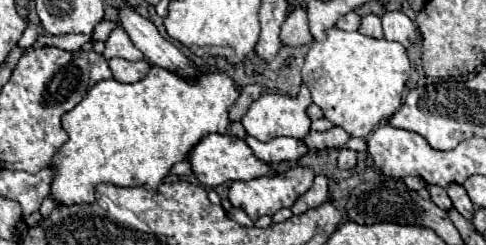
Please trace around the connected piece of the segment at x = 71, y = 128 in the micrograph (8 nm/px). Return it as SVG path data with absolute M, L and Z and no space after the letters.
M151 67L149 75L147 75L145 79L141 79L141 81L137 81L137 83L129 83L129 85L119 83L119 81L115 81L115 79L95 83L95 85L87 91L87 95L83 97L83 101L77 103L71 111L67 111L67 113L61 117L61 127L63 127L63 131L69 135L69 139L59 147L59 151L53 155L53 159L51 159L51 163L49 163L49 167L51 167L51 171L53 171L53 181L51 181L51 193L49 193L49 197L51 197L55 203L59 203L59 205L81 205L81 203L93 203L93 201L95 201L95 187L97 187L99 183L111 183L111 185L117 185L117 187L119 187L119 185L121 185L121 187L123 187L123 185L125 185L125 187L141 187L141 185L147 185L147 187L151 187L151 189L157 189L157 187L161 185L161 181L169 175L171 167L173 167L175 163L179 163L179 161L185 161L187 155L191 153L191 149L193 149L203 137L207 137L207 135L211 135L211 133L227 133L227 127L229 127L229 109L231 109L231 105L237 101L237 95L239 95L239 89L235 87L233 79L231 79L229 75L225 75L225 73L201 73L195 81L187 81L187 79L181 79L179 75L167 71L167 69L161 69L161 67Z

